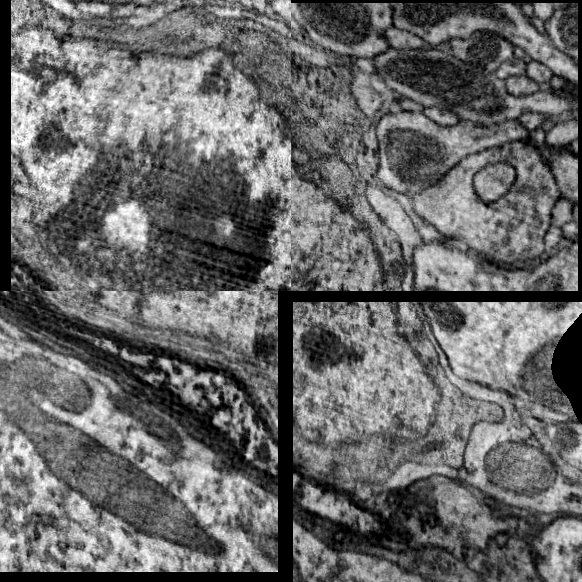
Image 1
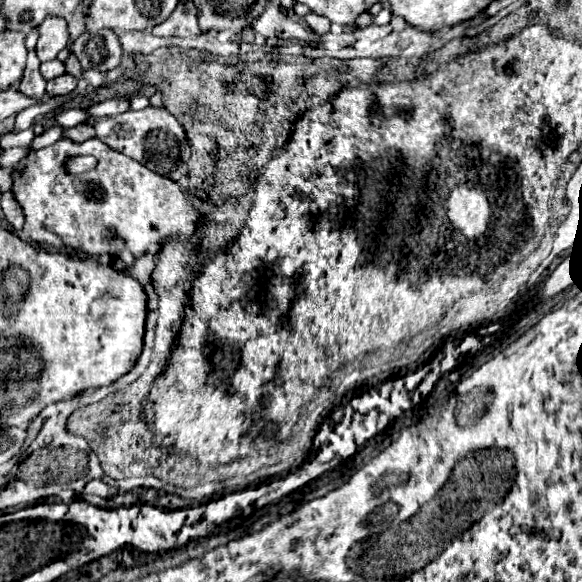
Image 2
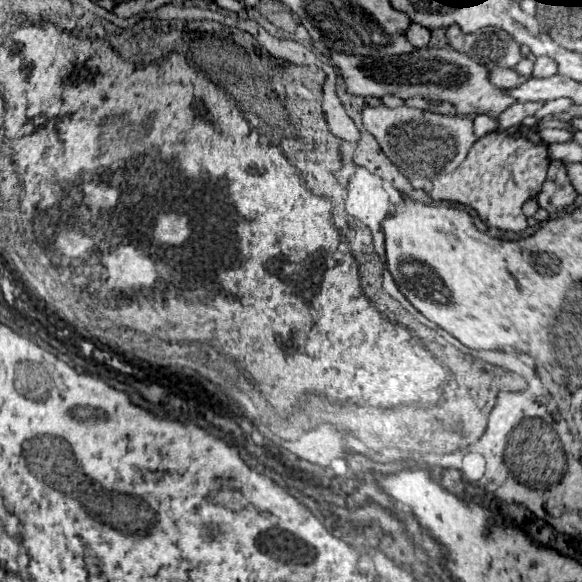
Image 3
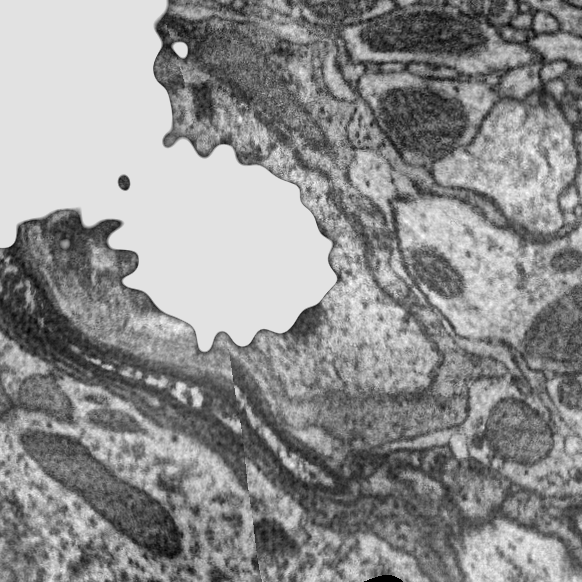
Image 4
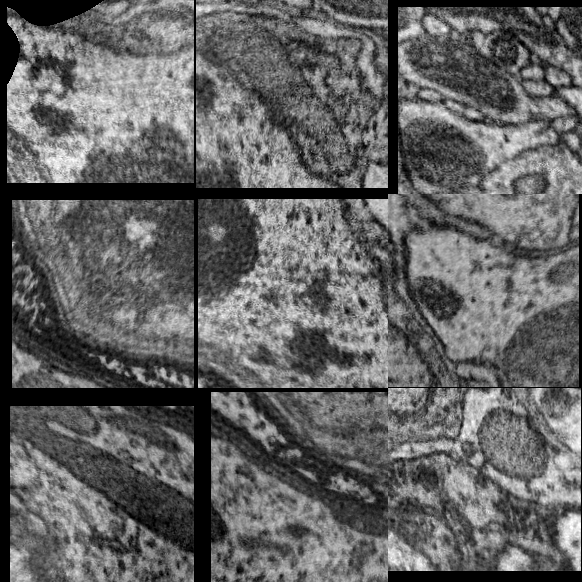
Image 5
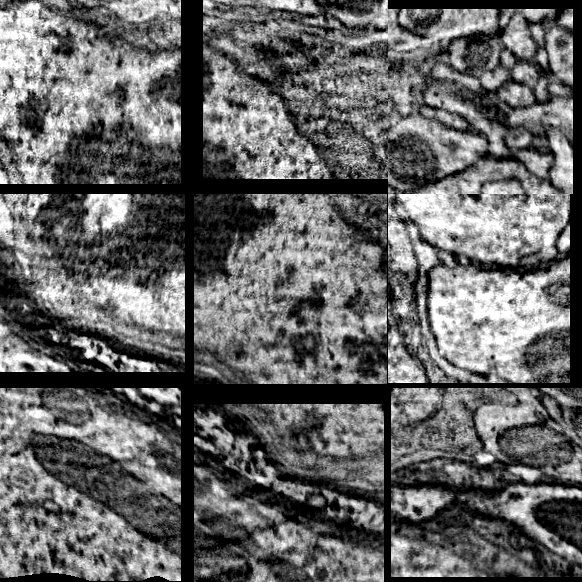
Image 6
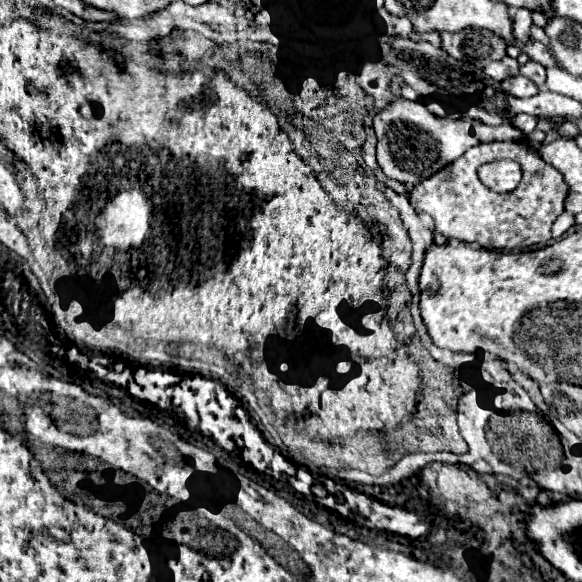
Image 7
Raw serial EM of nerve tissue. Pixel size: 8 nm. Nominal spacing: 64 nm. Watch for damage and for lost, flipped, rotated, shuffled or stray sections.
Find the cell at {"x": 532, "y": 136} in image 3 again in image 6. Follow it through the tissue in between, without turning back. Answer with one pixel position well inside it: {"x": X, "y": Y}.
{"x": 455, "y": 211}

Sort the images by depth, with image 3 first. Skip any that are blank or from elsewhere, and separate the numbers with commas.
3, 4, 5, 1, 7, 6, 2

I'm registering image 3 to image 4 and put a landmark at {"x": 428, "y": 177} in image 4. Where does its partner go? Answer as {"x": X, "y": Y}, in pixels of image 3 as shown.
{"x": 419, "y": 200}

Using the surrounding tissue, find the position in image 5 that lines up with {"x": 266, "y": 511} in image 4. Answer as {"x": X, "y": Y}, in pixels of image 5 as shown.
{"x": 296, "y": 509}

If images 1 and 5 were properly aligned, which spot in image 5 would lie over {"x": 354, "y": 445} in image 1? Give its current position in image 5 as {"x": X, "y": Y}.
{"x": 375, "y": 439}

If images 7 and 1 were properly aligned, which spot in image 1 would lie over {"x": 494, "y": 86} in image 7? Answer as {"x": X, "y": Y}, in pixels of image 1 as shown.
{"x": 497, "y": 89}

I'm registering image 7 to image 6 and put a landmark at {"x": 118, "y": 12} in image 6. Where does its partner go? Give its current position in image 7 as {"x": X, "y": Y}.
{"x": 131, "y": 35}

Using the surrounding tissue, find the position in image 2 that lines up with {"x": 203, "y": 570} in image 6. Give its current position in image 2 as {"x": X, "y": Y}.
{"x": 399, "y": 562}

